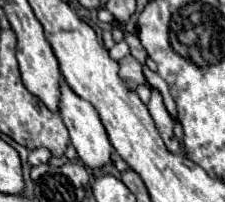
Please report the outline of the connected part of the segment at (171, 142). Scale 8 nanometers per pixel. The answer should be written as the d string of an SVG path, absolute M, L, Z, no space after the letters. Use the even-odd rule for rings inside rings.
M151 89L151 101L149 101L147 109L149 109L149 113L151 113L151 117L153 117L155 125L157 125L157 131L163 137L167 149L171 153L179 153L181 145L179 145L179 139L173 133L173 119L167 113L167 109L163 105L163 97L161 97L161 93L157 89Z

